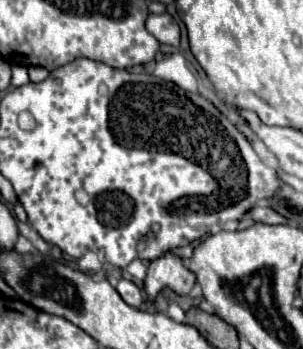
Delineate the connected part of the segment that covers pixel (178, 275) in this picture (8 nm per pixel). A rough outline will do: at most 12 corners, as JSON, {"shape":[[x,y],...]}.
{"shape":[[174,253],[154,259],[144,279],[146,301],[164,289],[188,295],[194,275]]}

